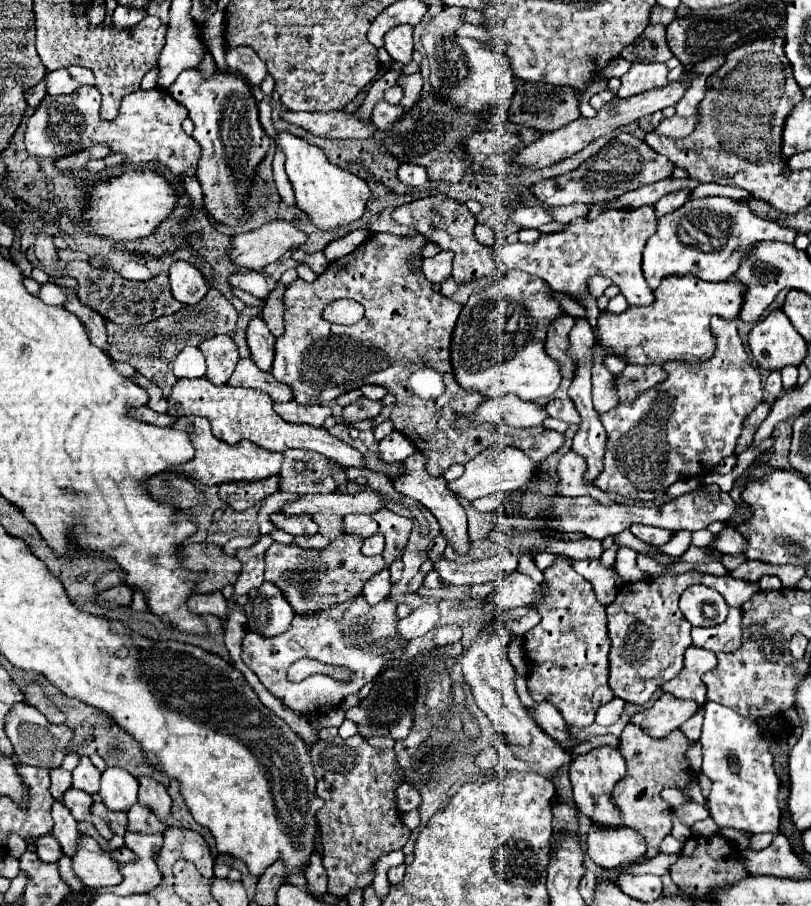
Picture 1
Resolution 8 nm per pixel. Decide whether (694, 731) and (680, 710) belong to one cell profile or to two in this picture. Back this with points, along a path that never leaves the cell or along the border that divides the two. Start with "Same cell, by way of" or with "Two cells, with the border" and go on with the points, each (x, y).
Two cells, with the border (680, 729), (683, 726), (683, 723), (685, 723), (685, 721), (688, 721), (693, 715), (697, 714), (697, 711), (699, 710), (700, 706)

